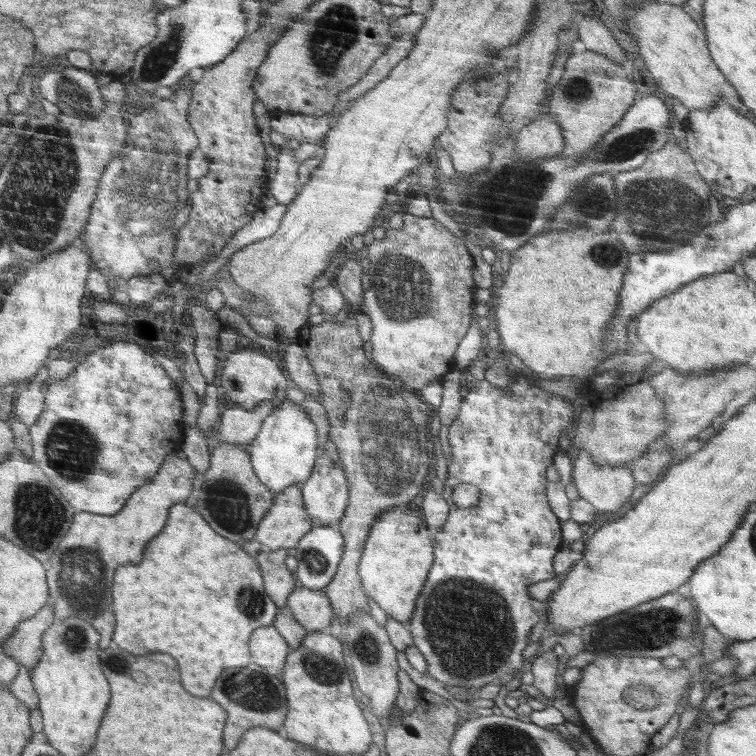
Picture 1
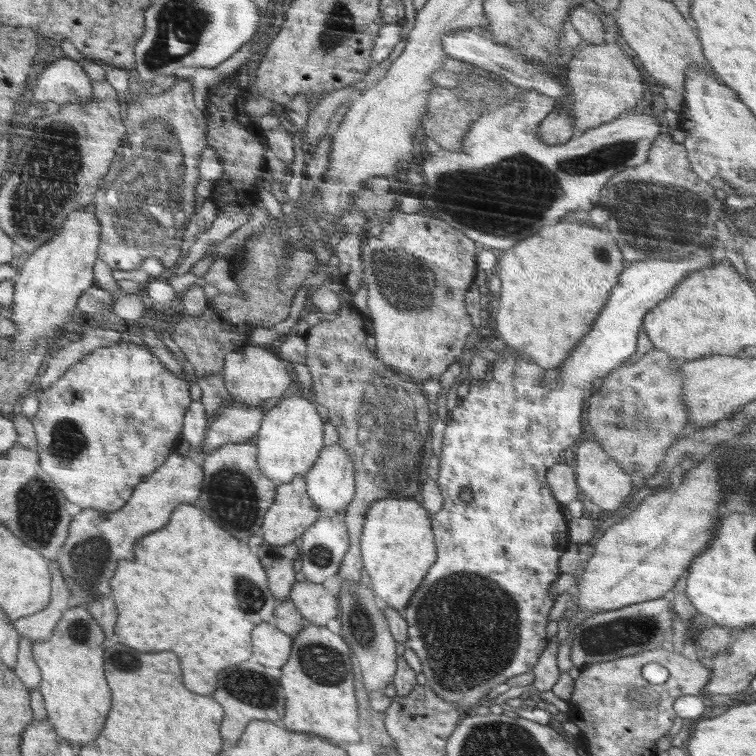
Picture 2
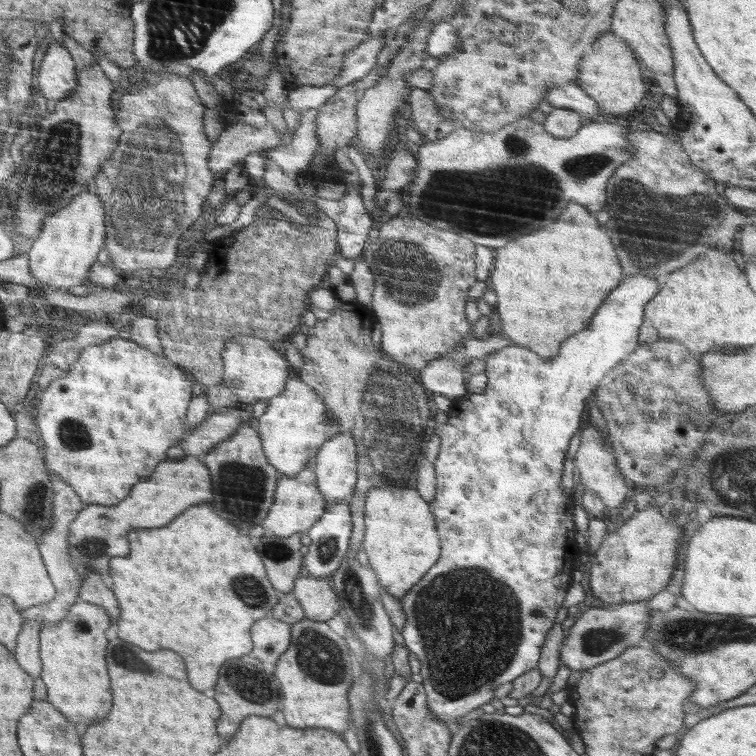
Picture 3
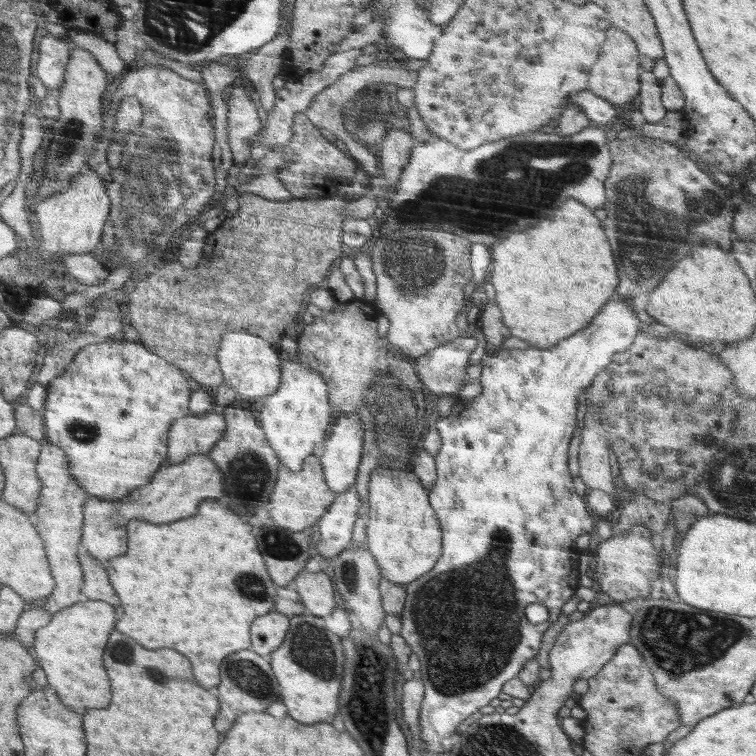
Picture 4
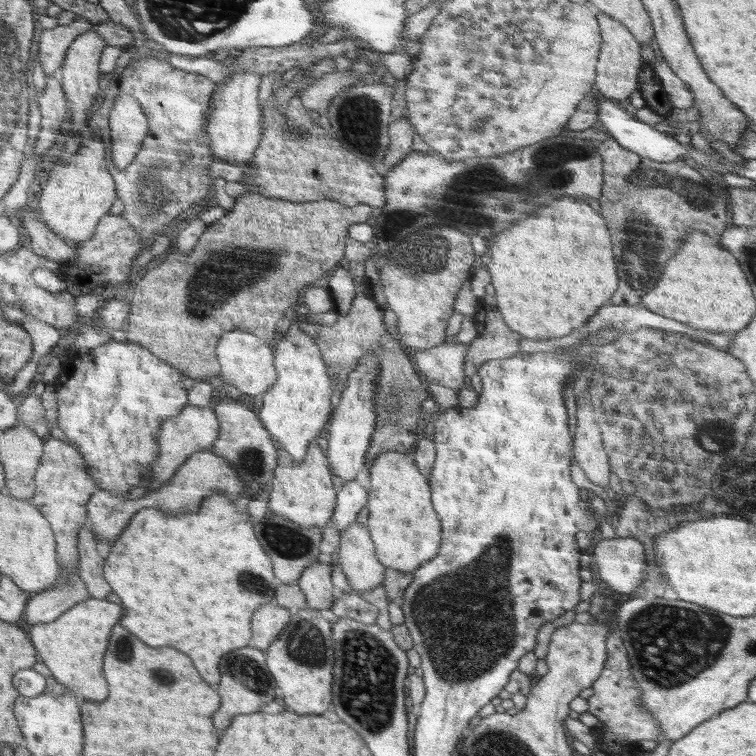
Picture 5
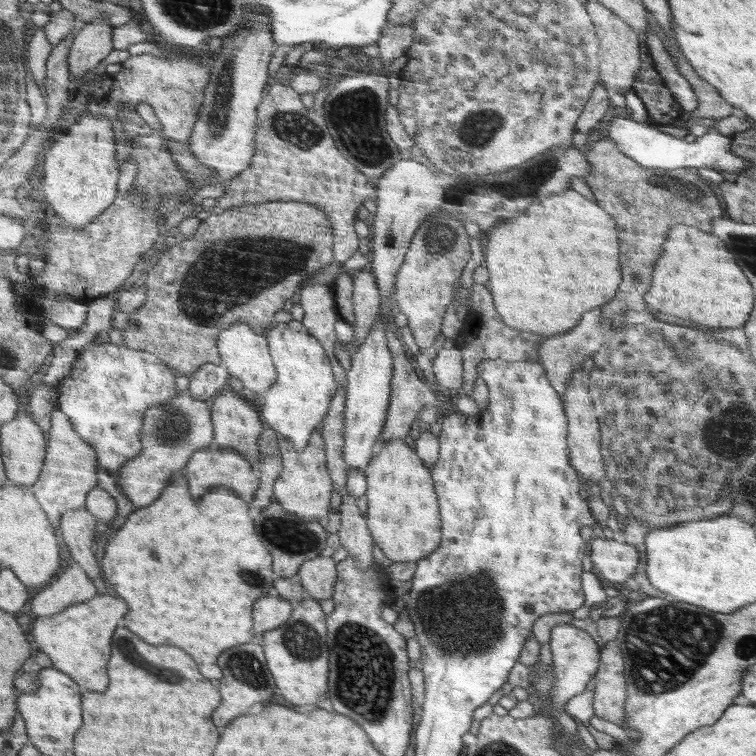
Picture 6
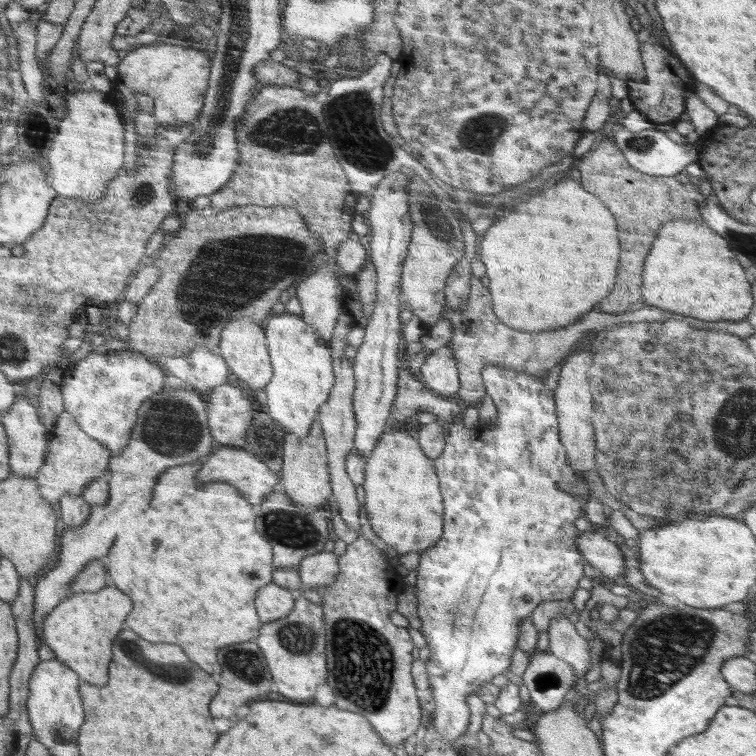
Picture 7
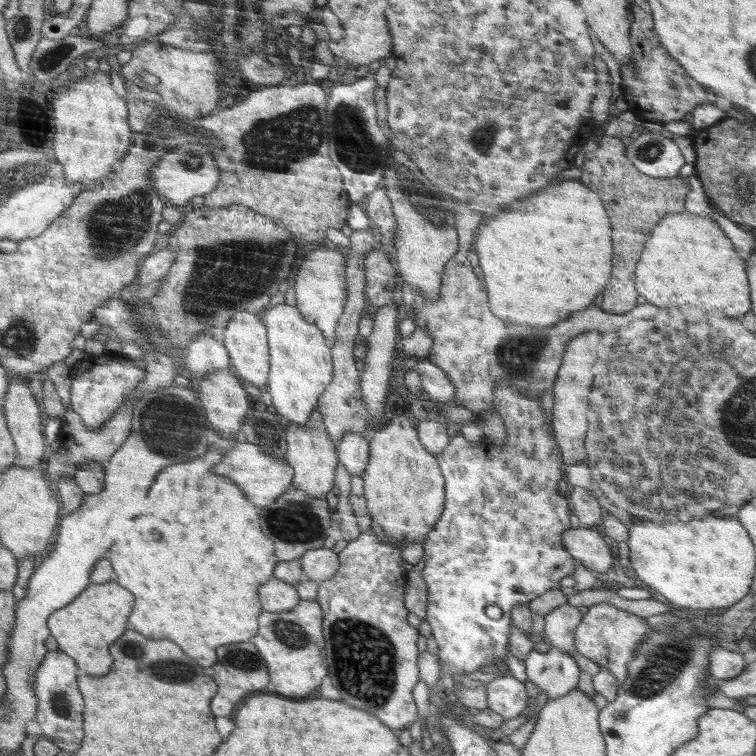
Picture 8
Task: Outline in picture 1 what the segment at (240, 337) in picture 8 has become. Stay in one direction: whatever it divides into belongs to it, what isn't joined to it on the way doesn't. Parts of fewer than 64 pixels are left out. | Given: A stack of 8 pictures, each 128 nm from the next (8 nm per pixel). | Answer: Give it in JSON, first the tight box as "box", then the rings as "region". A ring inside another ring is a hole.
{"box":[216,344,288,410],"region":[[[244,344],[242,350],[227,355],[225,365],[216,377],[216,383],[226,393],[229,400],[248,410],[258,407],[264,400],[282,402],[282,398],[286,396],[286,388],[288,388],[286,376],[282,374],[280,366],[272,362],[270,358],[266,358],[264,354],[260,354],[260,350],[256,347],[252,345],[244,347]]]}

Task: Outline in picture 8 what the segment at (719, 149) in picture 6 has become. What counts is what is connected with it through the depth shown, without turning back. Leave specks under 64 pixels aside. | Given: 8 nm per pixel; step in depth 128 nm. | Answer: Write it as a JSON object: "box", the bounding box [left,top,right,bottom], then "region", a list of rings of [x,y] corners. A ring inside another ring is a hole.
{"box":[626,131,685,177],"region":[[[658,131],[642,133],[626,146],[628,160],[646,176],[675,177],[685,164],[678,145]]]}

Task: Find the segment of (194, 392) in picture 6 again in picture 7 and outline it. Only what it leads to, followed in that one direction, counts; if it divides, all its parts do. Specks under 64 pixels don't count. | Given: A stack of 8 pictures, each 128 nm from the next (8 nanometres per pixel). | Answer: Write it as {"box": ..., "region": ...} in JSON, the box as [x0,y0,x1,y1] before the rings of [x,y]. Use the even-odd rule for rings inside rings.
{"box":[158,348,230,394],"region":[[[196,348],[188,356],[158,356],[170,375],[177,376],[194,391],[205,394],[228,380],[230,369],[220,351]]]}

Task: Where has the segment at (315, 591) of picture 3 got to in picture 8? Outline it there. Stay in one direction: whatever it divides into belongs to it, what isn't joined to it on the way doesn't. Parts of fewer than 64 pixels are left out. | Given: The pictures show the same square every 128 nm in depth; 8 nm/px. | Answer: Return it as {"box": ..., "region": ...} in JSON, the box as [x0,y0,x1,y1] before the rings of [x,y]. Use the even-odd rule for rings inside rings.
{"box":[299,547,339,582],"region":[[[324,547],[305,552],[299,561],[307,578],[316,582],[332,578],[339,570],[338,553]]]}

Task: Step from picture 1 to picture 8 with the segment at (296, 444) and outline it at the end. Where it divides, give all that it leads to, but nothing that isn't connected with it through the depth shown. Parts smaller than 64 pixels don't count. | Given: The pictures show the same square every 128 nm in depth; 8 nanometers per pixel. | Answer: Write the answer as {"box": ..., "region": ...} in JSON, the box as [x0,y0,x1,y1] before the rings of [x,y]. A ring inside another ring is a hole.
{"box":[264,303,333,426],"region":[[[284,303],[270,308],[264,314],[264,324],[270,346],[270,376],[265,389],[272,396],[272,406],[280,416],[298,426],[304,426],[316,408],[316,400],[319,400],[333,379],[330,348],[326,346],[322,330],[304,320],[297,306]]]}

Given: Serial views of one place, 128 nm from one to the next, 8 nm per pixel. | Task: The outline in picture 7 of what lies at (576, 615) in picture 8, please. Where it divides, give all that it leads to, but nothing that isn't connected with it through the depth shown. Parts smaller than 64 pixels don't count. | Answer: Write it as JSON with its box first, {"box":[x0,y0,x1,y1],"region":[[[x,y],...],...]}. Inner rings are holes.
{"box":[548,617,590,691],"region":[[[568,617],[554,618],[548,626],[550,654],[556,658],[562,658],[572,666],[574,672],[572,691],[576,691],[576,686],[580,678],[588,672],[590,668],[590,648],[588,642],[574,630]]]}

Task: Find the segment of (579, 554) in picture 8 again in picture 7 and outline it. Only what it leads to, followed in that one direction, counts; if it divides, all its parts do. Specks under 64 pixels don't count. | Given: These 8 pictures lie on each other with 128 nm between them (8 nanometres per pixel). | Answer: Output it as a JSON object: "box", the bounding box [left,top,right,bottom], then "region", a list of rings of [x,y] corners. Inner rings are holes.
{"box":[576,529,626,581],"region":[[[592,529],[579,535],[576,548],[584,555],[590,566],[598,568],[602,575],[619,581],[620,574],[626,572],[626,560],[620,548],[606,540],[600,533],[592,533]]]}

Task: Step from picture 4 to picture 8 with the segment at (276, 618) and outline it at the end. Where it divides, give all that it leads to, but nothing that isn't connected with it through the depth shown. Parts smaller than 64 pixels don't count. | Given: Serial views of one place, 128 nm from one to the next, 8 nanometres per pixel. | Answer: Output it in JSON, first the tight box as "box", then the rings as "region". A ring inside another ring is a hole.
{"box":[260,577,298,612],"region":[[[273,577],[260,588],[260,601],[264,612],[288,612],[298,605],[296,588]]]}

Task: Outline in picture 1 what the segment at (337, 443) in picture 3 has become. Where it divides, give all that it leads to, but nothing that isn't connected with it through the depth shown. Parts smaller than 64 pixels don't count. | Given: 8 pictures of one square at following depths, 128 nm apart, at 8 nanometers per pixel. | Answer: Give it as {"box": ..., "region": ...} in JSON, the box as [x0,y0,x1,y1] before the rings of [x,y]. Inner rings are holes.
{"box":[300,454,353,526],"region":[[[324,454],[315,464],[312,476],[300,484],[308,516],[311,517],[314,526],[335,525],[343,518],[347,510],[353,488],[348,485],[347,476],[341,465],[341,462],[336,463]]]}

